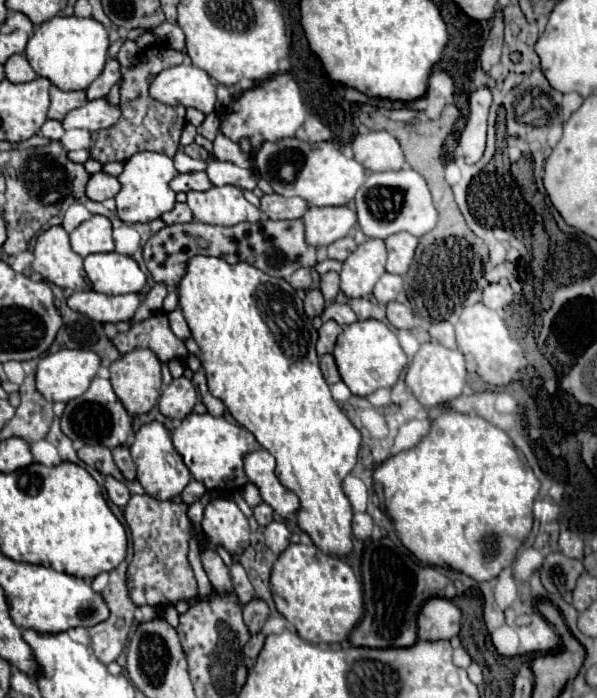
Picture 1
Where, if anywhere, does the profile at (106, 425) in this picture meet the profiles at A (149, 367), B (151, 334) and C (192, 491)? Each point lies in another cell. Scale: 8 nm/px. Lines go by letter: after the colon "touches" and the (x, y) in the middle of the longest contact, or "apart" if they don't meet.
A: touches (120, 400)
B: apart
C: apart

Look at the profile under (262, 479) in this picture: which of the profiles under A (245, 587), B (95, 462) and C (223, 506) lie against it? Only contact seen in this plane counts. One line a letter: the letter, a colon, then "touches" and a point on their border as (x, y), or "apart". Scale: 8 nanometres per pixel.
A: apart
B: apart
C: apart

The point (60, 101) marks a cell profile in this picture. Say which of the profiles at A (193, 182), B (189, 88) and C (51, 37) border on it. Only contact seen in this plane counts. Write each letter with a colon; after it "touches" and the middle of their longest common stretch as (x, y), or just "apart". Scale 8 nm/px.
A: apart
B: apart
C: touches (67, 90)

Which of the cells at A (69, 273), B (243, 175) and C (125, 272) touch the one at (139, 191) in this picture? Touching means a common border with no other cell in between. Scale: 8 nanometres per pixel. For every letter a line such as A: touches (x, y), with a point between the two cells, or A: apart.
A: apart
B: apart
C: apart

